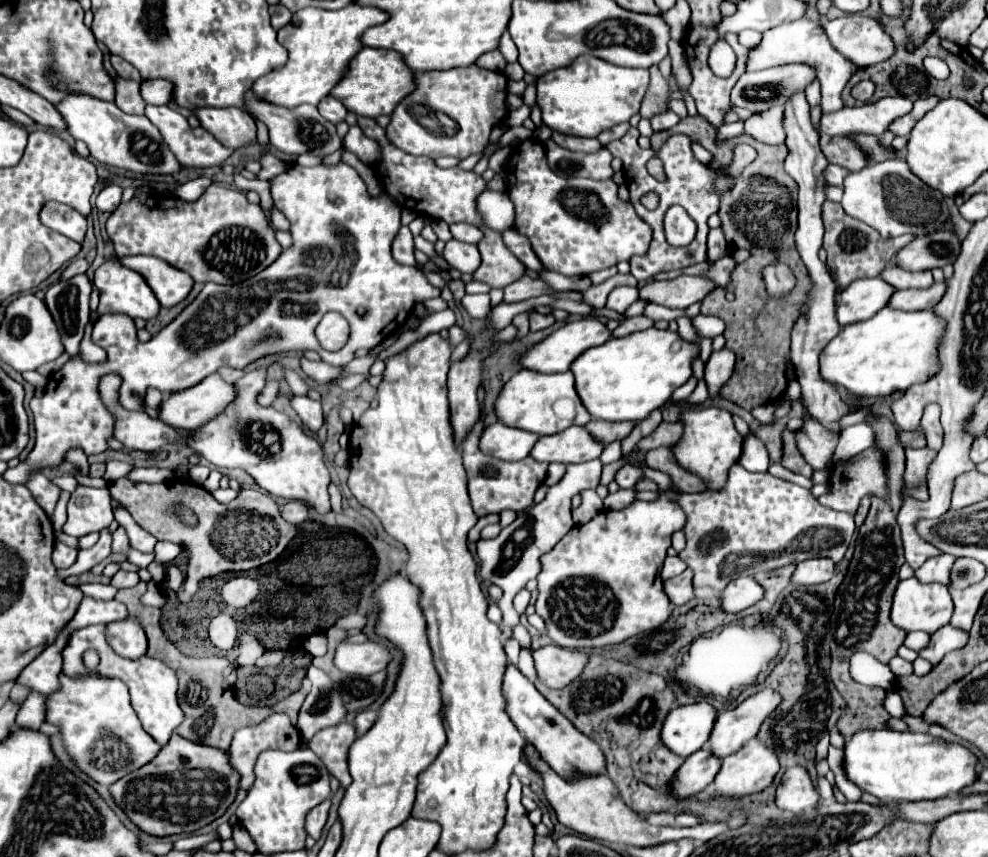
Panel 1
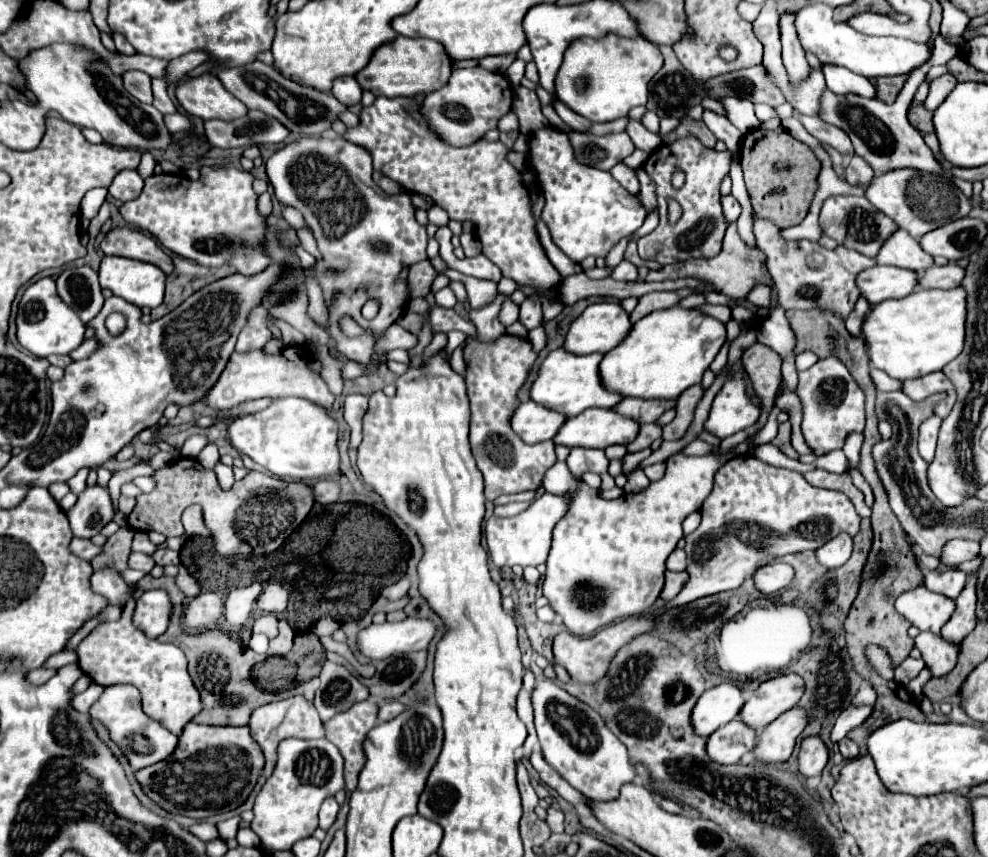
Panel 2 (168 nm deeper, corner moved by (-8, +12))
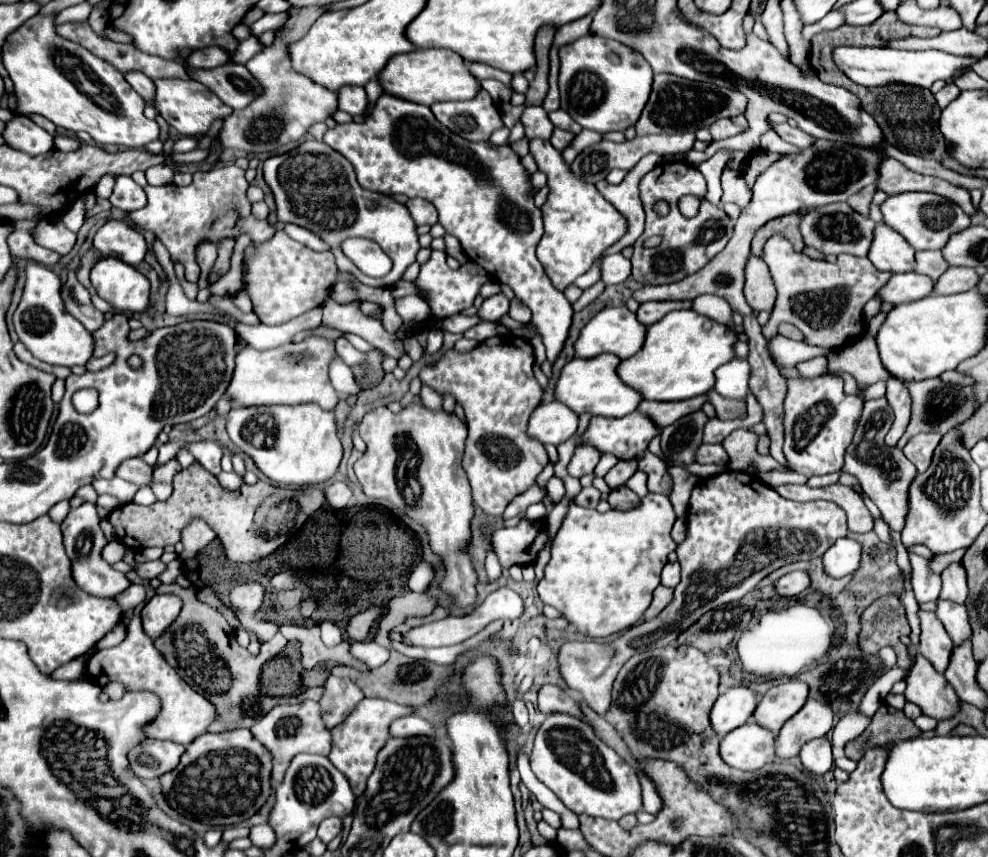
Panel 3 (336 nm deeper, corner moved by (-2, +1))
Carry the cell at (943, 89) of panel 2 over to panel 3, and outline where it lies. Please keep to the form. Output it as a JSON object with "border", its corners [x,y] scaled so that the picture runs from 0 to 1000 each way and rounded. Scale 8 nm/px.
{"border":[[[957,97],[945,113],[947,113],[951,127],[955,127],[955,125],[957,125],[962,118],[966,118],[970,111],[972,111],[972,104],[970,104],[966,97]]]}

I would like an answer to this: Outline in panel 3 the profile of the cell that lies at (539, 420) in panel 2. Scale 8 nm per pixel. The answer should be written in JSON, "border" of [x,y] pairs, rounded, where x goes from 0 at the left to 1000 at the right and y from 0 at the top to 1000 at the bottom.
{"border":[[[567,468],[549,470],[534,494],[534,508],[547,512],[547,517],[567,519],[585,498],[585,484]]]}

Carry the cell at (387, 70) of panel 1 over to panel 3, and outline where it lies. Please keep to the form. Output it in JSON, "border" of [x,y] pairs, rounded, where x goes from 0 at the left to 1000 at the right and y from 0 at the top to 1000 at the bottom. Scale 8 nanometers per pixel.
{"border":[[[423,57],[417,62],[399,64],[391,81],[383,88],[389,106],[419,120],[437,123],[441,118],[472,118],[484,111],[486,95],[474,83],[472,71],[455,57]]]}

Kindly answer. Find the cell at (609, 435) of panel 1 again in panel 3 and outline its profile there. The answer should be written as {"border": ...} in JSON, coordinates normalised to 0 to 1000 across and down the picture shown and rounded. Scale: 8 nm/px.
{"border":[[[706,461],[700,466],[692,466],[692,468],[676,468],[676,470],[668,470],[668,468],[650,468],[646,480],[652,480],[656,487],[660,487],[660,491],[666,498],[676,498],[678,494],[686,491],[692,484],[698,484],[700,480],[709,480],[711,473],[717,468],[717,461]]]}

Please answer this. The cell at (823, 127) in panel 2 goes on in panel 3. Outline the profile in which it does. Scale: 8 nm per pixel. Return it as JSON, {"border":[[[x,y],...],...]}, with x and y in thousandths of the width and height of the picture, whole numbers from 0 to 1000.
{"border":[[[781,144],[781,151],[783,151],[794,165],[798,165],[798,167],[802,167],[802,169],[806,169],[806,172],[818,172],[818,167],[822,167],[822,160],[814,158],[814,153],[810,153],[810,151],[802,151],[798,144],[791,144],[791,146]]]}

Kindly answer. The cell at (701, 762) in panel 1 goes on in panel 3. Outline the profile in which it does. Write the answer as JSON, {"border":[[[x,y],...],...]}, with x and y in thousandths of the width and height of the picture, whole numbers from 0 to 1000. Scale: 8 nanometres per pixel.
{"border":[[[757,841],[731,862],[729,881],[739,895],[751,900],[765,900],[781,888],[783,862],[785,858],[779,851]]]}

